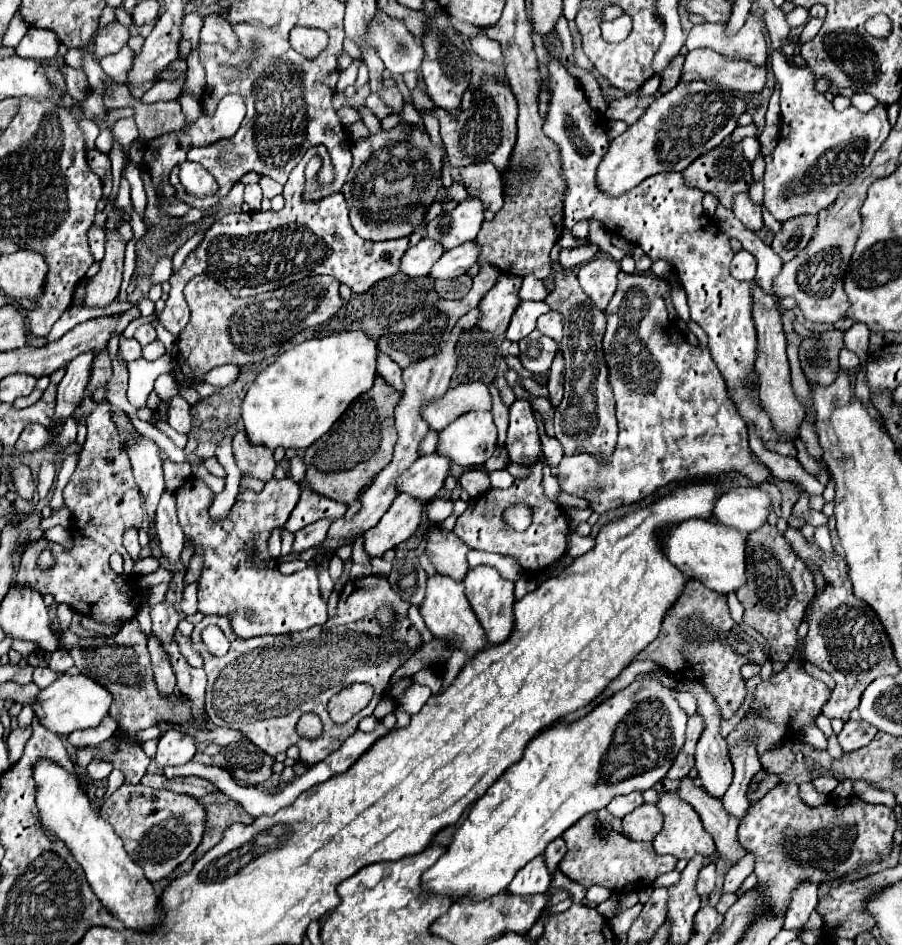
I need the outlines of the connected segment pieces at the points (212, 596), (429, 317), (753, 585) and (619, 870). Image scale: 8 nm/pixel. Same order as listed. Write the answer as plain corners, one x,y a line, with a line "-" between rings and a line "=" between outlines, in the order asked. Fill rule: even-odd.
187,479
177,491
177,517
179,525
185,531
185,537
193,541
193,547
203,549
203,571
199,577
199,611
203,615
227,615
231,619
231,627
237,635
249,639
257,635
281,635
291,631
309,629
313,625
323,625
327,621
327,601
319,593
319,579
313,565
295,573
295,575
281,575
277,567
269,567
272,557
268,551
267,539
277,525
285,525
287,517
295,509
299,501
301,487
291,479
271,479
265,483
261,493
245,491
237,495
237,501
223,521
211,521
207,509
211,505
213,493
201,479
=
481,265
480,272
473,278
472,288
463,299
459,299
459,301
441,299
441,301
437,301
437,305
425,307
423,311
417,311
415,317
405,317
403,321
389,325
379,339
379,351
389,355
399,367
409,367
411,363
415,363
419,359
435,355
439,345
449,339
457,319
461,319
463,313
477,307
477,301
481,301
481,297
484,297
485,293
493,287
500,274
501,272
493,265
=
763,525
763,529
747,535
747,577
747,585
737,593
737,599
745,607
743,623
759,631
773,651
787,651
789,647
793,655
797,645
797,627
803,621
807,603
815,595
813,577
803,559
775,527
=
587,813
561,835
563,841
567,843
567,853
561,859
559,867
569,879
581,883
583,887
603,885
615,893
627,893
641,889
641,885
643,887
651,885
659,875
673,871
677,865
677,857
657,855
651,849
651,843
631,841
625,835
611,829
607,833
599,833
599,831
601,827
595,815

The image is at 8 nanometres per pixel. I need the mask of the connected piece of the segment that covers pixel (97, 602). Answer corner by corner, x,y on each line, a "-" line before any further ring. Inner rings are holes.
93,401
93,405
95,409
87,415
87,439
79,451
77,469
63,491
65,505
73,513
73,523
69,527
71,547
47,541
45,537
27,543
15,575
15,585
35,587
43,595
51,593
57,603
65,603
77,613
99,623
121,627
137,615
143,601
141,587
133,583
137,581
135,575
129,575
133,573
135,563
123,547
125,531
139,529
143,523
143,493
135,485
127,451
121,445
119,429
111,415
111,403
-
43,549
49,549
55,559
55,565
49,569
37,565
37,557
-
113,553
123,557
123,575
115,573
109,565
-
127,585
133,587
133,593
123,591

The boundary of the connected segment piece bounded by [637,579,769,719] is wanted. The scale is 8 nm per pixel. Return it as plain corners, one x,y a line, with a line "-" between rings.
691,579
683,595
667,611
657,639
649,643
637,659
653,659
663,663
675,679
701,681
715,695
723,719
731,719
747,695
746,680
741,677
739,669
745,663
763,665
769,657
751,635
739,631
739,625
729,615
727,597
707,589
701,581

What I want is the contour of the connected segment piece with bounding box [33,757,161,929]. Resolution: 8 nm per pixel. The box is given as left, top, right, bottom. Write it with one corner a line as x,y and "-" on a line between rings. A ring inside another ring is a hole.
41,757
33,765
33,779
37,783
35,801
39,809
41,827
67,845
75,861
83,867
85,877
99,901
107,909
111,909
111,913
119,917
125,927
141,929
157,925
161,913
155,909
157,895
151,883
143,877
139,865
131,861
121,837
113,831
113,827
105,819
101,819
99,813
93,811
91,801
83,791
81,777
77,773
69,773
59,763

